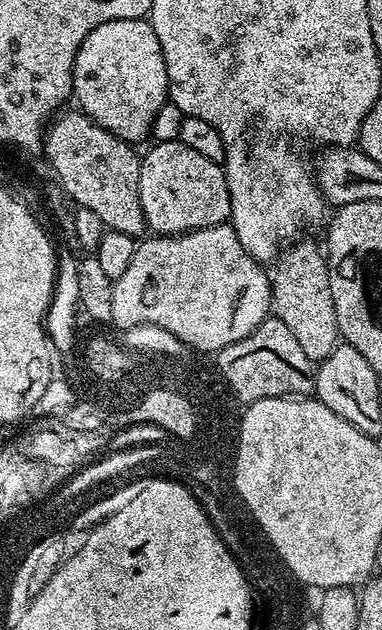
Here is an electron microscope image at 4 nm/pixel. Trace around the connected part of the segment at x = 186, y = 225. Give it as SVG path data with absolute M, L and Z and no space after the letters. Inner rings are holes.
M179 139L173 142L155 142L152 148L142 153L139 162L141 174L141 208L147 219L148 229L160 236L178 236L181 232L193 232L228 223L231 214L231 195L223 165L209 162L197 150L185 146Z

